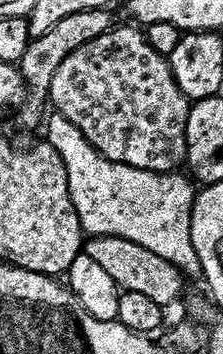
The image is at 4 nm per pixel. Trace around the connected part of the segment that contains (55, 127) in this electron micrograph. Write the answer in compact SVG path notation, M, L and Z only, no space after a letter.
M50 114L44 124L44 138L63 157L71 201L77 210L82 232L89 235L127 237L159 257L167 257L186 277L201 275L201 262L191 241L191 213L195 187L181 173L148 171L103 157L87 142L67 117Z

